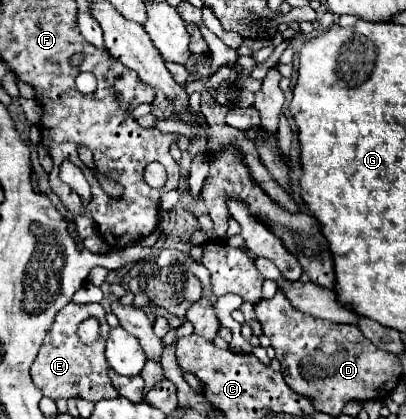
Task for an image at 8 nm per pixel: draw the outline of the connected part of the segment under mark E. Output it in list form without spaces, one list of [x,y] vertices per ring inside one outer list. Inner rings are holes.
[[[76,302],[66,304],[56,314],[54,324],[50,326],[44,338],[44,344],[40,346],[40,354],[30,368],[32,380],[42,390],[42,394],[52,400],[84,398],[90,402],[120,396],[108,380],[108,360],[104,356],[104,340],[108,338],[108,332],[110,332],[110,326],[106,324],[104,308],[100,304],[76,304]],[[86,318],[96,318],[100,322],[100,338],[94,344],[80,342],[76,334],[80,322],[84,322]]]

